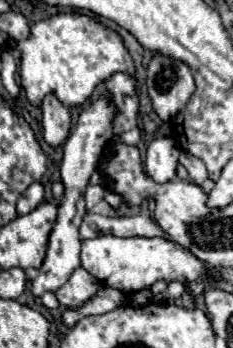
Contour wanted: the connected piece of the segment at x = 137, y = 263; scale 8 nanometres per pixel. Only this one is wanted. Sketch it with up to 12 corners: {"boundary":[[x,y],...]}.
{"boundary":[[165,238],[83,240],[81,266],[121,292],[181,280],[195,294],[201,260]]}

